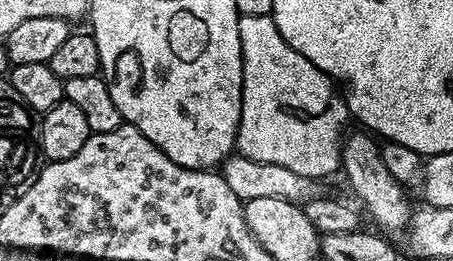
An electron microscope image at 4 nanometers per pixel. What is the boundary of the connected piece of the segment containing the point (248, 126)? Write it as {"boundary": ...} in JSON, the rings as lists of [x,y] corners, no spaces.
{"boundary":[[[272,16],[240,17],[239,34],[243,94],[236,151],[255,162],[287,166],[304,176],[321,178],[324,172],[336,173],[341,166],[341,123],[350,115],[334,81],[285,41]]]}

